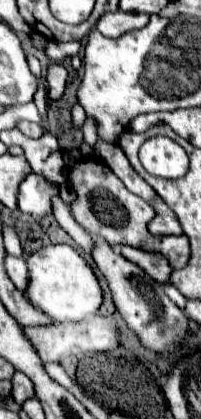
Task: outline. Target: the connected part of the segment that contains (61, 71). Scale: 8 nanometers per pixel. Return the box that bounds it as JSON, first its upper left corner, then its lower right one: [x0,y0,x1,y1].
[47,63,67,101]

